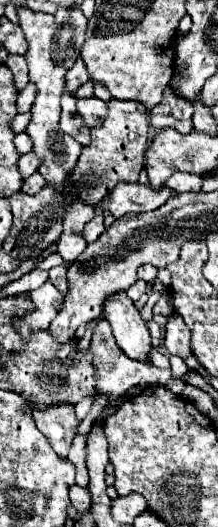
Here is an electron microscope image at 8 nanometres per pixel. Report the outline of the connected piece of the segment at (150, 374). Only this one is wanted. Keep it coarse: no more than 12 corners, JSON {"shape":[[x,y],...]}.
{"shape":[[99,319],[91,351],[97,397],[113,405],[131,387],[167,385],[171,369],[129,359]]}

